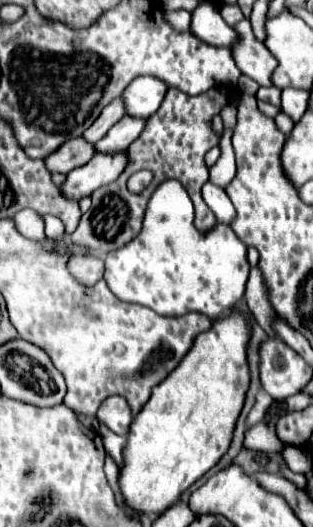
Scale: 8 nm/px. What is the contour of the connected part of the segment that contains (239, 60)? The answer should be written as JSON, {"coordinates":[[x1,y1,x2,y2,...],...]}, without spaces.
{"coordinates":[[242,20,234,26,238,34,238,42,232,44,232,58,238,70,256,80,260,86,272,86,272,72,278,66,278,60,268,52,268,48,256,40,252,26,248,20]]}

